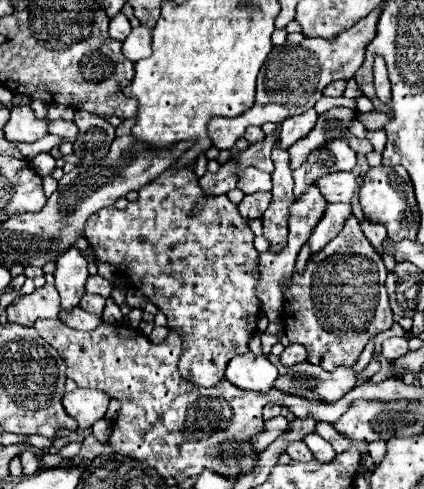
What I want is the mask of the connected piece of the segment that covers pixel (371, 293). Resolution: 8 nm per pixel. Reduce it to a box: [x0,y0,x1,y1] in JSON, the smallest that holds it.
[283,216,393,370]

